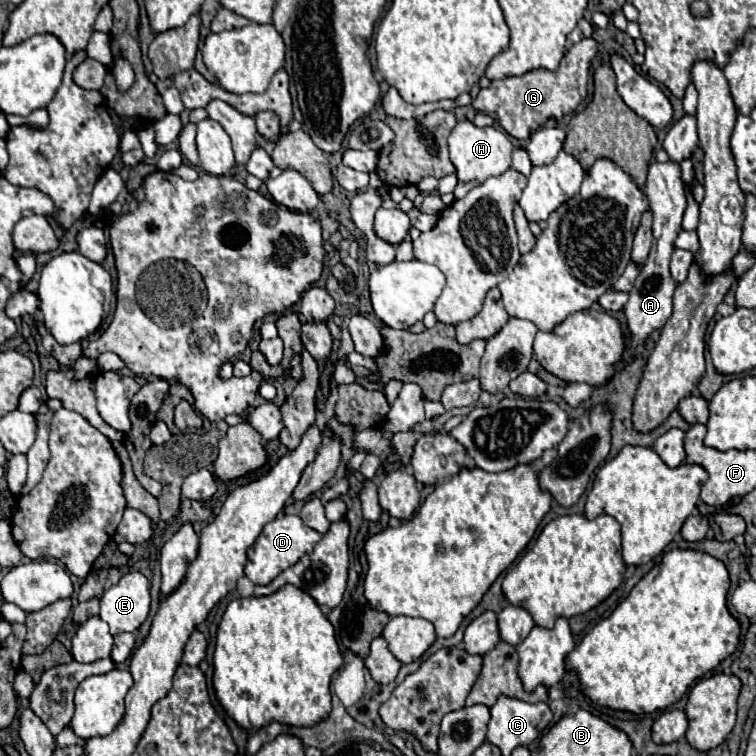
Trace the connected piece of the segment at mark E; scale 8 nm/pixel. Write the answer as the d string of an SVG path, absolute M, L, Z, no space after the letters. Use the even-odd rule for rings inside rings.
M127 572L117 584L113 584L109 590L105 590L101 598L101 620L105 620L111 628L111 634L121 632L137 632L139 626L145 622L149 614L149 580L141 572Z

